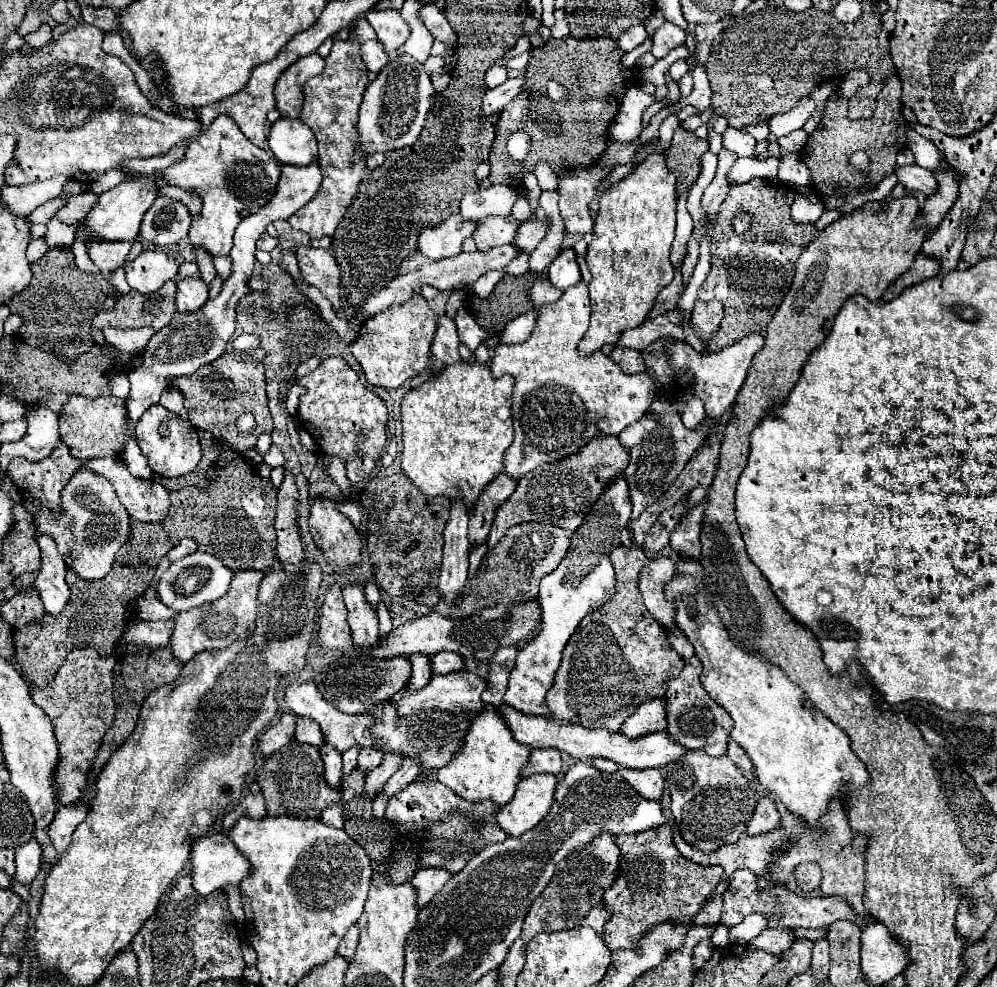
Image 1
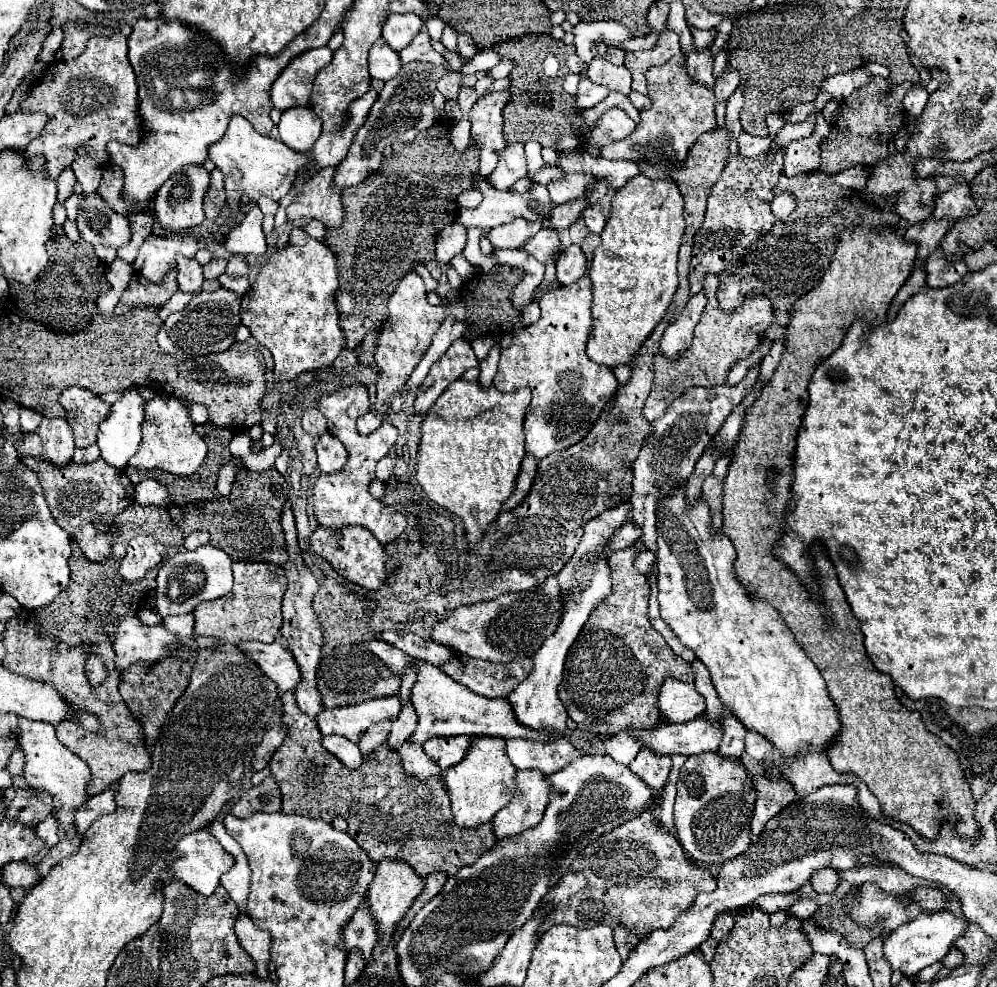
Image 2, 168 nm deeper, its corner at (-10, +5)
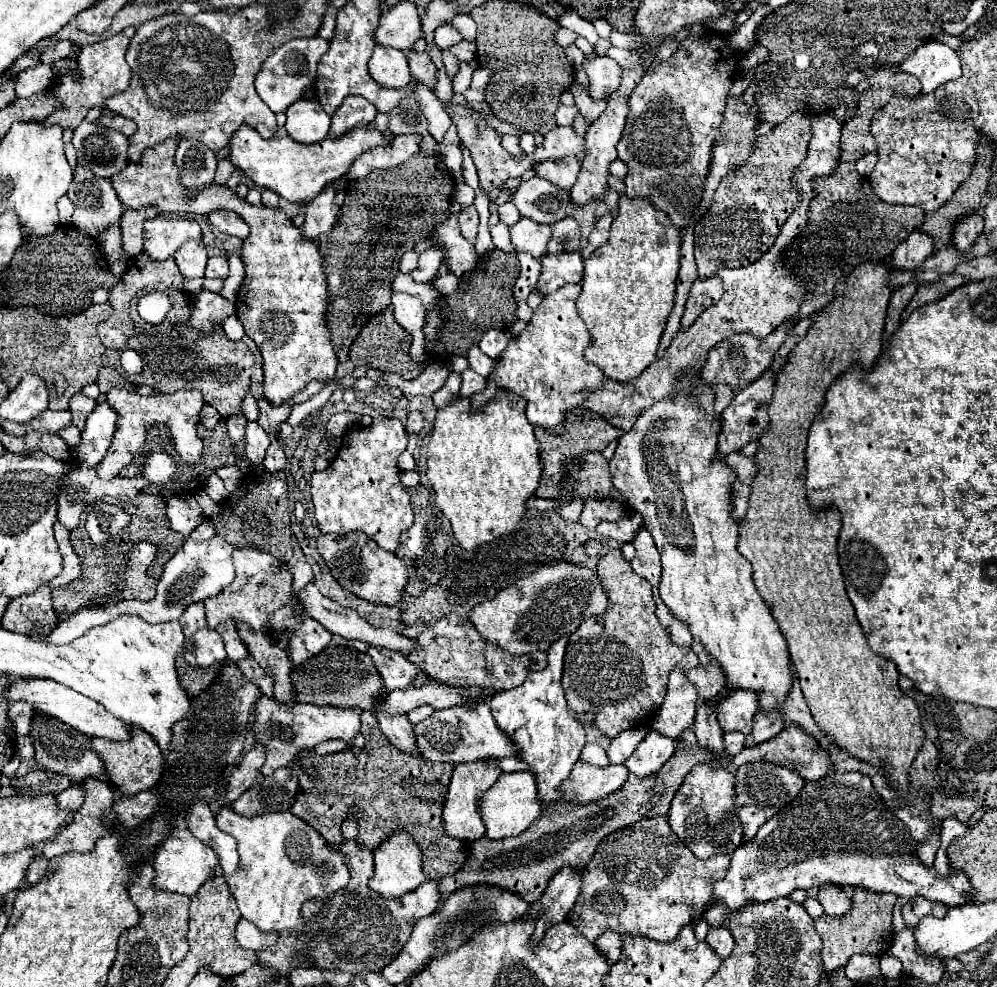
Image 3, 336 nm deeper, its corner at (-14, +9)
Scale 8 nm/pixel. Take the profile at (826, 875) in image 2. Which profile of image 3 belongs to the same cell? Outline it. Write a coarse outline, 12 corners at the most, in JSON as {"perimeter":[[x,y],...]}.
{"perimeter":[[820,885],[818,901],[828,915],[842,915],[850,899],[840,885]]}

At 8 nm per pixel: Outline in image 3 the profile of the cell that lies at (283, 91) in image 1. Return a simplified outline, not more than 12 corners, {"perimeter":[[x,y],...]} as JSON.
{"perimeter":[[322,37],[276,49],[256,77],[260,99],[286,111],[316,79]]}

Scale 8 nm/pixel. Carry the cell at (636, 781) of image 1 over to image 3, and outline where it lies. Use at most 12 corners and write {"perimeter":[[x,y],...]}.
{"perimeter":[[650,729],[624,765],[650,777],[674,755],[674,739]]}

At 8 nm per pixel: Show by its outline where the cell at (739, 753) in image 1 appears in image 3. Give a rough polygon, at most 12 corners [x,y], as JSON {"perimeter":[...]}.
{"perimeter":[[780,709],[758,711],[752,727],[758,745],[776,737],[784,725]]}

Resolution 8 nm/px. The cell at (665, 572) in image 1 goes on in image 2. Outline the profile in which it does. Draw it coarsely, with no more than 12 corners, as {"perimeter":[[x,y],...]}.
{"perimeter":[[646,549],[634,557],[634,567],[640,573],[648,573],[656,555]]}

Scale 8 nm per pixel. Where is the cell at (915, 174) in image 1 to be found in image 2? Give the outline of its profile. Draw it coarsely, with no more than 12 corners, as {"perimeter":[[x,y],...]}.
{"perimeter":[[968,185],[940,195],[934,219],[956,223],[976,215]]}

